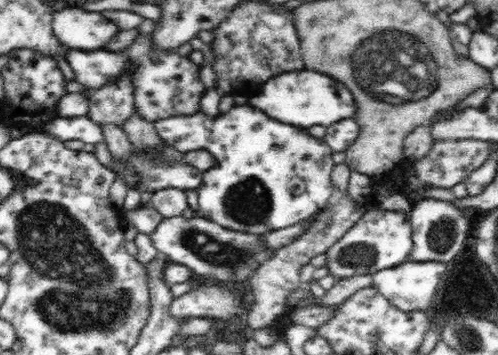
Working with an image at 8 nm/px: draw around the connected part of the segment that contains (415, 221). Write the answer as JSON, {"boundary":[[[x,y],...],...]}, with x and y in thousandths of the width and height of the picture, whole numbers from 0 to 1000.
{"boundary":[[[878,561],[847,563],[825,594],[827,704],[817,721],[819,735],[831,738],[900,738],[932,699],[944,662],[948,592],[924,589],[910,569]]]}

